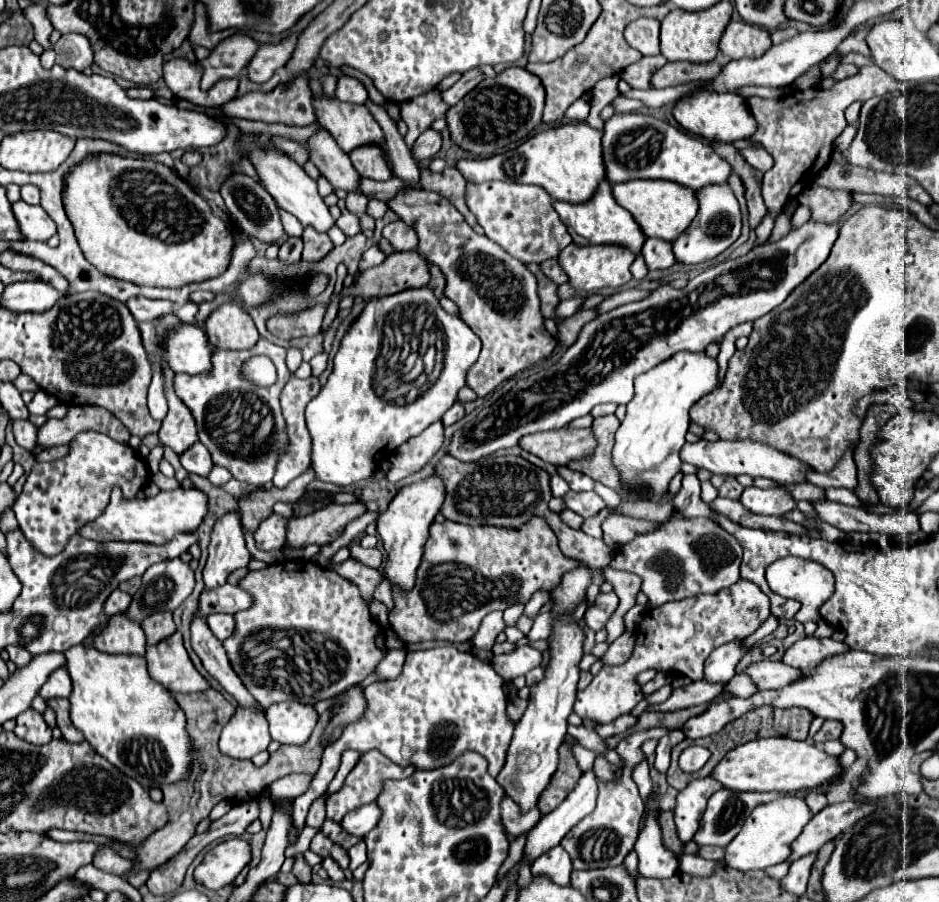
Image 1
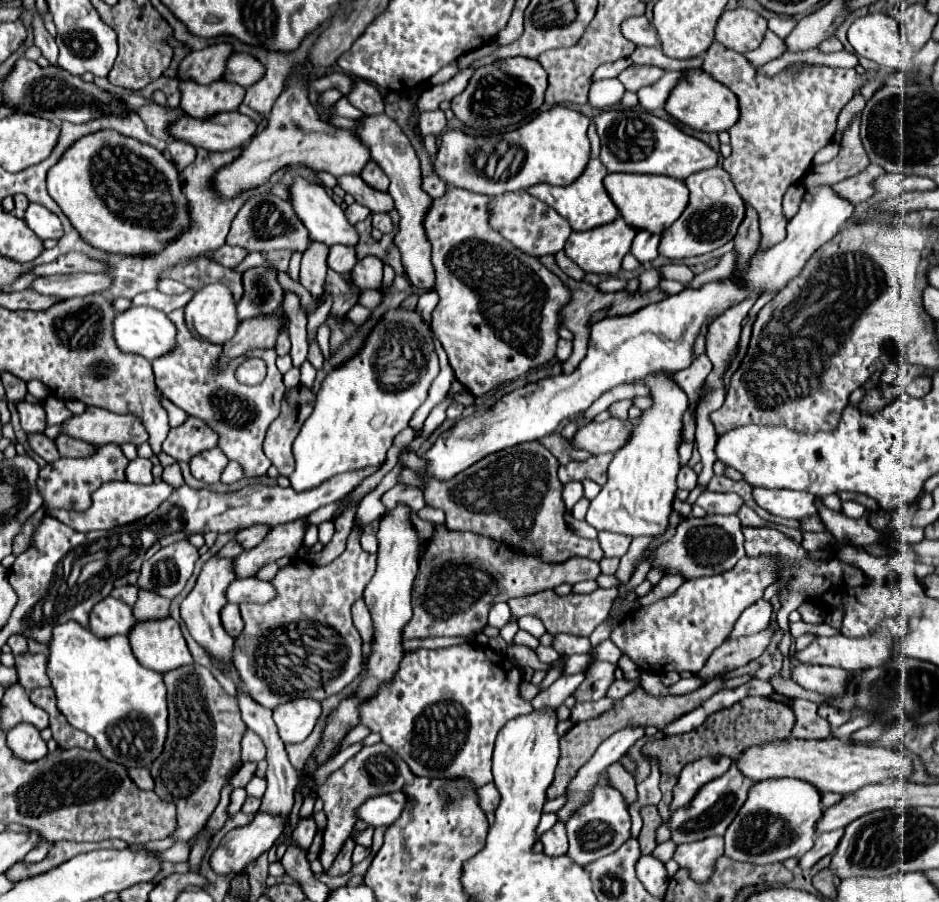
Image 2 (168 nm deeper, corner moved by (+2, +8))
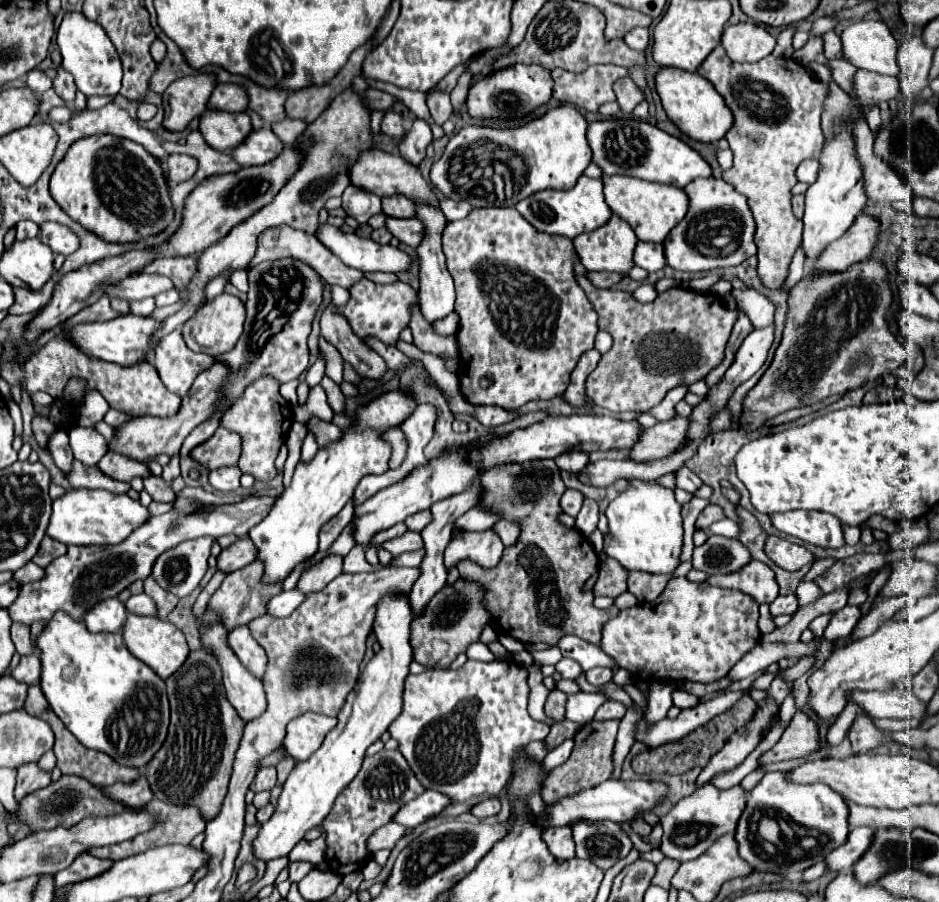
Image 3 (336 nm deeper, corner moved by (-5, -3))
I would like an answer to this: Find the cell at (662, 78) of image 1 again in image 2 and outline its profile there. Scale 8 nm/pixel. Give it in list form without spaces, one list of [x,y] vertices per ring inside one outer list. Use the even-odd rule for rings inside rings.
[[[633,64],[627,70],[623,70],[617,78],[623,82],[625,90],[637,92],[643,86],[655,84],[661,76],[663,76],[663,68],[657,68],[657,66],[637,66],[637,64]]]

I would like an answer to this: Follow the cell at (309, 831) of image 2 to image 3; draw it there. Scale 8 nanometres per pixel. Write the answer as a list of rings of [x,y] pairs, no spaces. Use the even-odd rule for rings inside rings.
[[[292,861],[288,869],[290,869],[290,881],[300,881],[302,877],[308,875],[308,871],[314,869],[314,865],[310,861]]]

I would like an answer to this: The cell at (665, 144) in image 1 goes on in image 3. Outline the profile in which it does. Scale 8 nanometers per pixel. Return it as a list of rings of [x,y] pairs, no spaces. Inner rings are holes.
[[[624,117],[590,123],[588,141],[592,147],[592,161],[604,171],[604,175],[630,175],[674,187],[686,187],[698,177],[712,175],[712,167],[700,157],[698,151],[642,119],[628,121],[628,117]]]

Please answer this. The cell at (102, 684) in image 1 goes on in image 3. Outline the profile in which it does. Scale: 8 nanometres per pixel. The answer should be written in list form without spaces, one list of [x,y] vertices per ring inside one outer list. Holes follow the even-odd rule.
[[[56,615],[56,619],[44,627],[38,637],[38,647],[42,651],[42,691],[70,733],[84,747],[110,755],[118,765],[144,769],[154,759],[168,733],[170,709],[166,683],[124,647],[122,635],[94,635],[84,623],[72,623],[68,615]]]

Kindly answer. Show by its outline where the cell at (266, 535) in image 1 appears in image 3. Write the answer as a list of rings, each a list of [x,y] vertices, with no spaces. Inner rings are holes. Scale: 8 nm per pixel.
[[[244,537],[218,555],[218,569],[224,573],[232,573],[232,571],[242,569],[248,563],[252,563],[256,559],[256,555],[258,555],[256,545],[252,543],[250,537]]]

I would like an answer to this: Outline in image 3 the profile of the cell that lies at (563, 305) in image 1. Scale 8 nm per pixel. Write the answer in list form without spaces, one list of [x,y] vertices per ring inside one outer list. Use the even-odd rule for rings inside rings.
[[[642,283],[634,293],[632,293],[632,297],[634,299],[638,299],[638,301],[642,301],[642,303],[648,303],[648,301],[652,301],[654,297],[656,297],[656,291],[654,291],[654,285],[648,285],[648,283]]]

